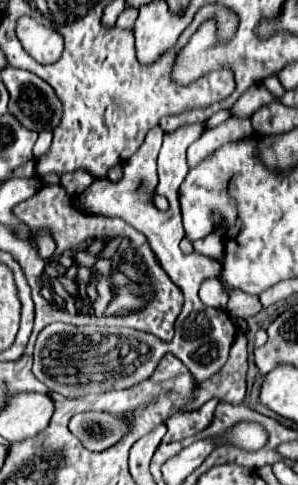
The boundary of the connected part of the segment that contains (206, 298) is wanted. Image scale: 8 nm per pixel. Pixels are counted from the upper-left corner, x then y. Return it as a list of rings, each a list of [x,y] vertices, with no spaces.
[[[207,279],[201,285],[201,289],[199,289],[199,299],[205,305],[209,305],[209,307],[221,307],[221,309],[225,309],[229,297],[223,293],[219,279]]]

